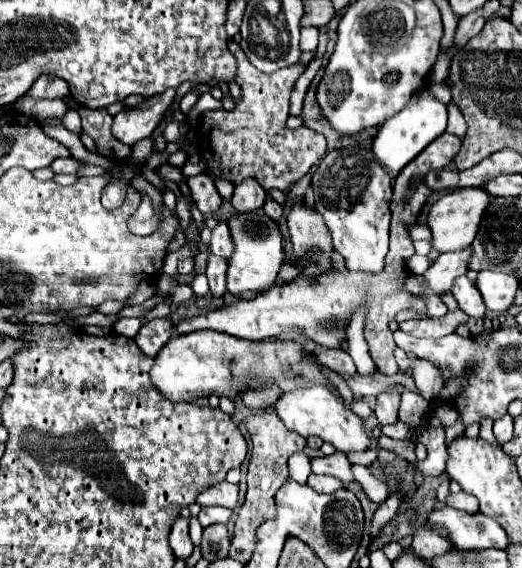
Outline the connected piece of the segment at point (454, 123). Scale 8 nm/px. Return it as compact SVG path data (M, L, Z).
M454 103L448 105L448 122L446 131L448 133L454 133L454 135L463 138L466 135L467 124L460 113L460 109L456 109Z

